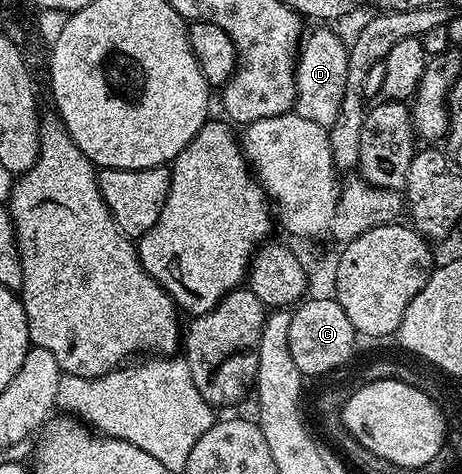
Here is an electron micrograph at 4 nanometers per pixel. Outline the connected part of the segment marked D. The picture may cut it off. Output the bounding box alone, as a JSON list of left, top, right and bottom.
[294,27,348,127]

